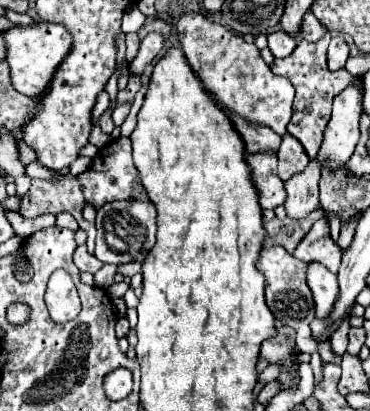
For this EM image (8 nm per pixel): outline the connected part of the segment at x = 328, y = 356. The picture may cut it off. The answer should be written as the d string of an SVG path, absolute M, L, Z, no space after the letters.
M322 342L318 345L318 353L324 363L326 362L331 362L331 363L336 363L340 364L341 363L341 356L335 355L329 346L329 342Z

